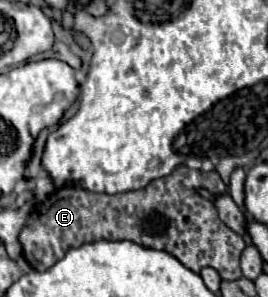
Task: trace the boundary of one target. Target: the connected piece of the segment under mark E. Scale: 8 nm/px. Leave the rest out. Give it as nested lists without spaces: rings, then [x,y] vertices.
[[[180,166],[168,178],[158,178],[144,190],[134,190],[132,194],[110,196],[92,194],[84,188],[60,188],[32,208],[20,232],[22,256],[34,270],[48,270],[68,248],[96,240],[130,240],[144,248],[172,254],[196,274],[210,266],[222,280],[238,280],[242,278],[240,254],[246,248],[246,240],[218,218],[214,202],[200,194],[202,188],[212,194],[226,194],[218,172],[192,170],[188,166]]]

